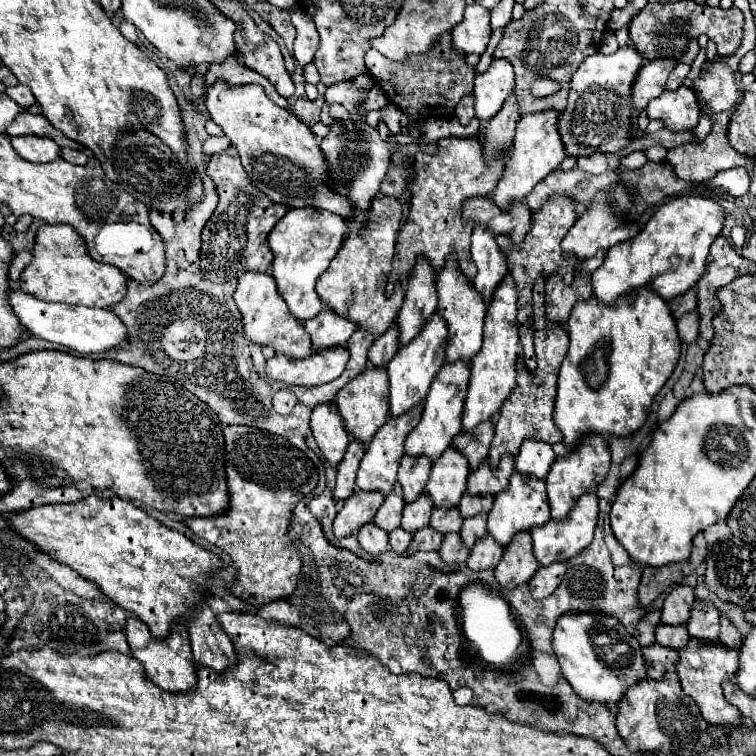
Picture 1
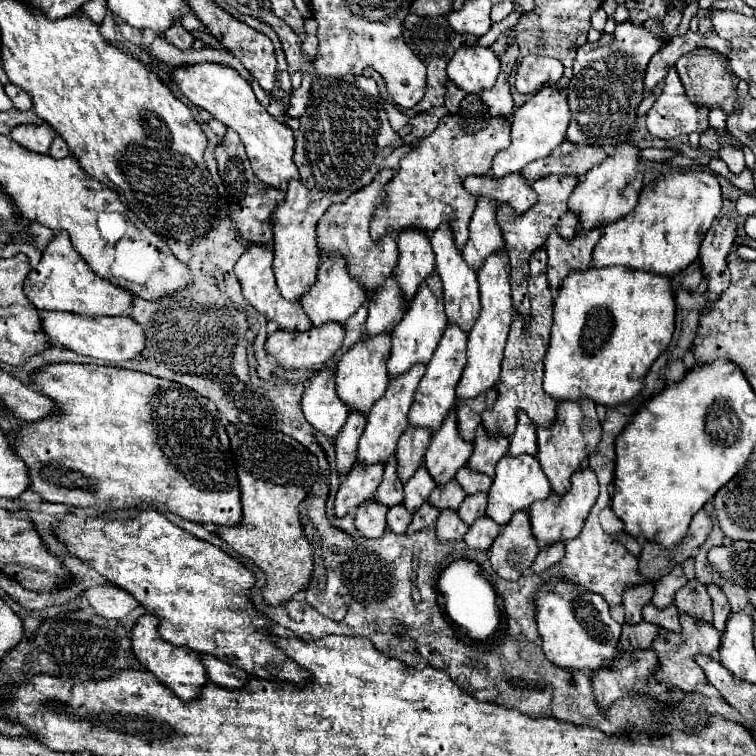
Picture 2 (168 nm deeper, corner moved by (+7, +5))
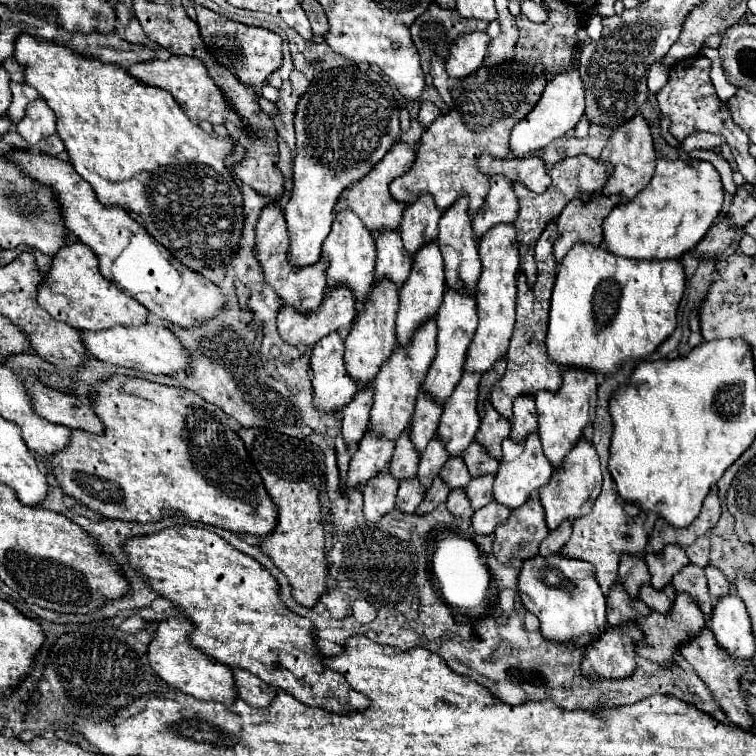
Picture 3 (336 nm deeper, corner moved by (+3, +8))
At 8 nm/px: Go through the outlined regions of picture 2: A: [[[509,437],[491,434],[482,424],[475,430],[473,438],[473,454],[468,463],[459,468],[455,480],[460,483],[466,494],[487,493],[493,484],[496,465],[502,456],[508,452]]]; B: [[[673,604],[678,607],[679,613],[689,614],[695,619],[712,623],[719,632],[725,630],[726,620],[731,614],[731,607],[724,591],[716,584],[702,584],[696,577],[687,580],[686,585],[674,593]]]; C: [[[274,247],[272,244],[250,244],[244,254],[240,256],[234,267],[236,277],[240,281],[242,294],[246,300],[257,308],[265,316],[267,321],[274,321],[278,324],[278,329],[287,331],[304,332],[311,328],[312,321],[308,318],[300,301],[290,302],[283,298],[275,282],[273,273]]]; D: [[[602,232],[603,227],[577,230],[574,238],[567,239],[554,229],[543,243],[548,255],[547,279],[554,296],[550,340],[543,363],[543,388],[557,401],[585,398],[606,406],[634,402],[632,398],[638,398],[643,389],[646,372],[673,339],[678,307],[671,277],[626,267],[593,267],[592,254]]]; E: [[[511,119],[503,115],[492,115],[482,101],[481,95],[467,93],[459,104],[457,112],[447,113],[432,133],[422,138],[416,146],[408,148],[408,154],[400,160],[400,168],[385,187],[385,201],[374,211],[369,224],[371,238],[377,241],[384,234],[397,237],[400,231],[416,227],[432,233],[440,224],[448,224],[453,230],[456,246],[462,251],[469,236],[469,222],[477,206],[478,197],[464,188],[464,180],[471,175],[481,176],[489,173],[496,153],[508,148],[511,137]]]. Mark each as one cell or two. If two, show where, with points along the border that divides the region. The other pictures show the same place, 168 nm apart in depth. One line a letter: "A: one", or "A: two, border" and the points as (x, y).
A: two, border (466, 465), (479, 471), (492, 477)
B: two, border (707, 585), (706, 591), (711, 601), (712, 622)
C: one
D: two, border (592, 266), (586, 269), (574, 269), (571, 271), (562, 280), (554, 296)
E: one

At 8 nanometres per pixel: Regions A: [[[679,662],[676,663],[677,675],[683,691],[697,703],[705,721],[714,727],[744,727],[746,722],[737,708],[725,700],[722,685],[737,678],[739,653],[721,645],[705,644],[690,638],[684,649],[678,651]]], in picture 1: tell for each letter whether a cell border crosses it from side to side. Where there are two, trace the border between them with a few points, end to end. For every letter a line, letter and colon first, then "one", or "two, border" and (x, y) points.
A: one

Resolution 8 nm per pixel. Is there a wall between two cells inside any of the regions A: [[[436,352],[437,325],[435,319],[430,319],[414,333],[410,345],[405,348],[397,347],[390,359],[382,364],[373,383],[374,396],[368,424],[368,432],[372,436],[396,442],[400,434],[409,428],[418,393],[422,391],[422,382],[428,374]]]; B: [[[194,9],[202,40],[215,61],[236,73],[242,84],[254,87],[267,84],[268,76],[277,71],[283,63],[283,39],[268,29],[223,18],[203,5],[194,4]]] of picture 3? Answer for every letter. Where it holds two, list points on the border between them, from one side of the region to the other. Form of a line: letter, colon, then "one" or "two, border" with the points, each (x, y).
A: one
B: one

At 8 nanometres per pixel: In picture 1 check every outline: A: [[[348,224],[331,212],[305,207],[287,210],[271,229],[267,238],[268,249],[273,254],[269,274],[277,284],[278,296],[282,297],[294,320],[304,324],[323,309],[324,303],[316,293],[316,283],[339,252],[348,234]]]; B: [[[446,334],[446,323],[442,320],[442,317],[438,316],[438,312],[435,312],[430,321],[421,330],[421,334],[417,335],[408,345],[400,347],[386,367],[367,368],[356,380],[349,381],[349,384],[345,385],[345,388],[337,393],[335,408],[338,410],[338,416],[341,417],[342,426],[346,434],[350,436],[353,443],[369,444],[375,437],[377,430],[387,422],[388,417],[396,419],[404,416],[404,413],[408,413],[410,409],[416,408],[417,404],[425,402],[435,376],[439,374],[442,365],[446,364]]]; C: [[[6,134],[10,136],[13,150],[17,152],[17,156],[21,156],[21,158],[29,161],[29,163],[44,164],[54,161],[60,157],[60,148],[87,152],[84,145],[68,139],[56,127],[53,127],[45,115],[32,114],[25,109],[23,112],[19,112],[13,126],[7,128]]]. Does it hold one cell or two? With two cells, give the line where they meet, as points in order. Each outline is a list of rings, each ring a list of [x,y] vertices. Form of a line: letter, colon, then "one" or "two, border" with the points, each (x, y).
A: one
B: two, border (385, 368), (385, 375), (389, 383), (386, 394), (389, 416)
C: two, border (10, 137), (19, 134), (48, 136), (59, 148)

